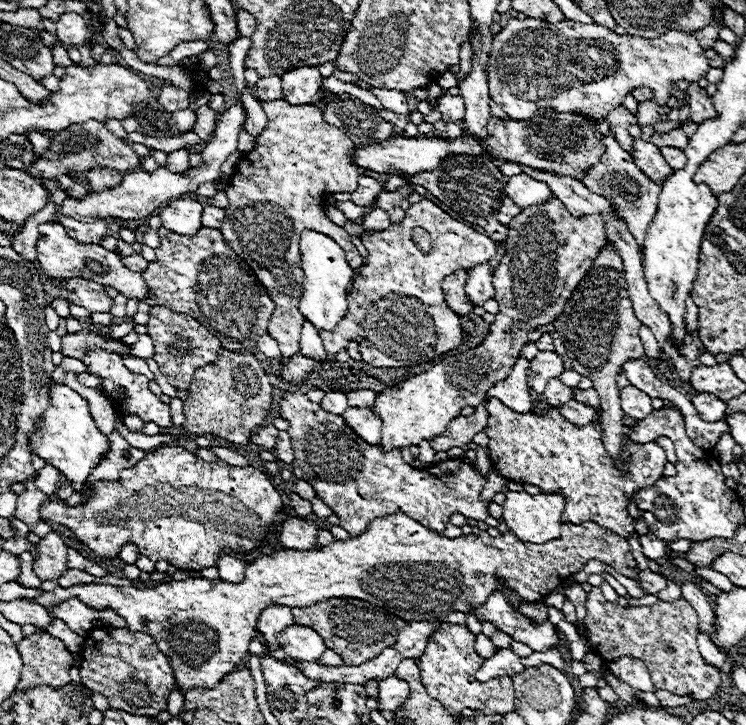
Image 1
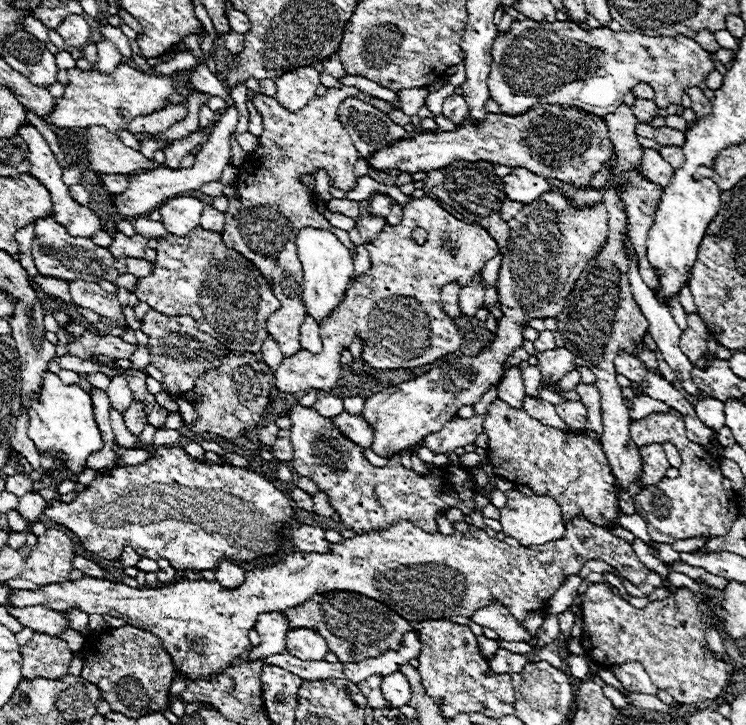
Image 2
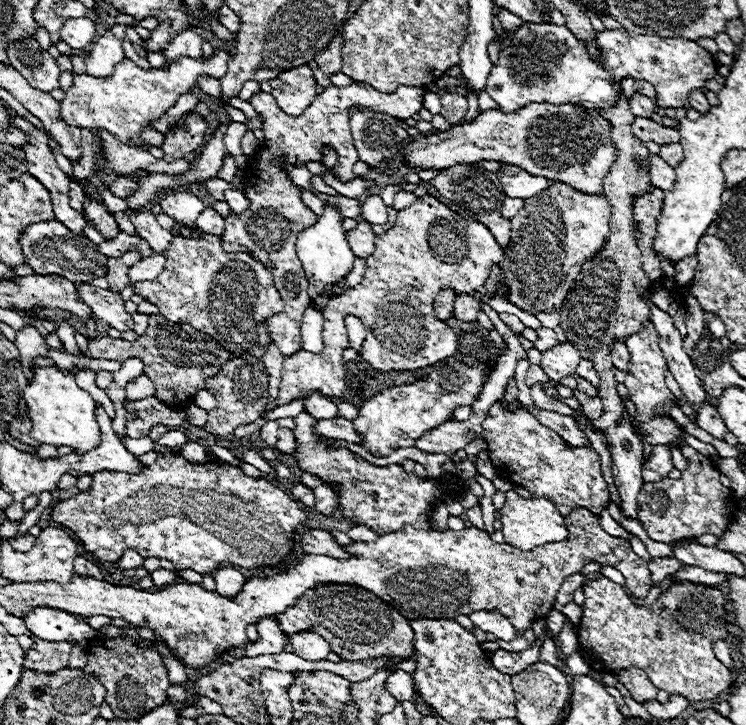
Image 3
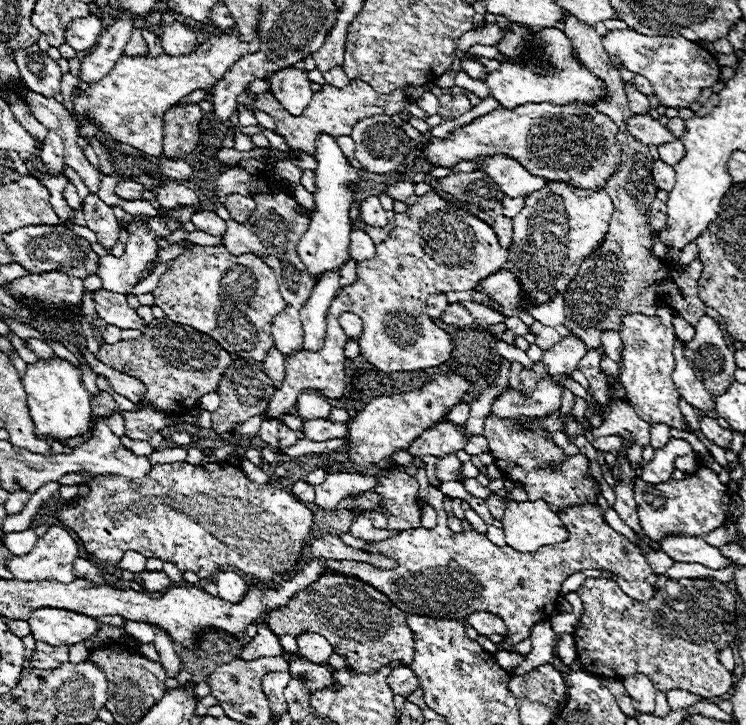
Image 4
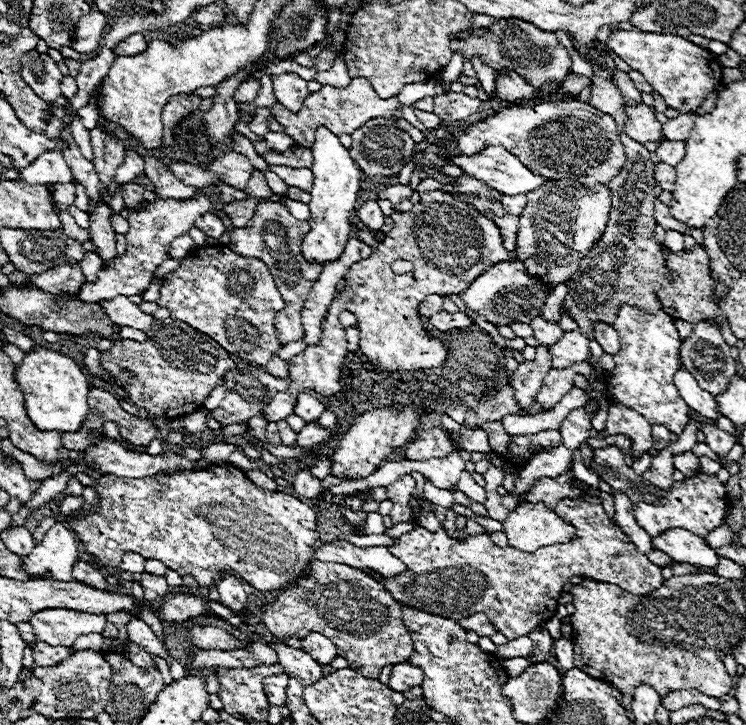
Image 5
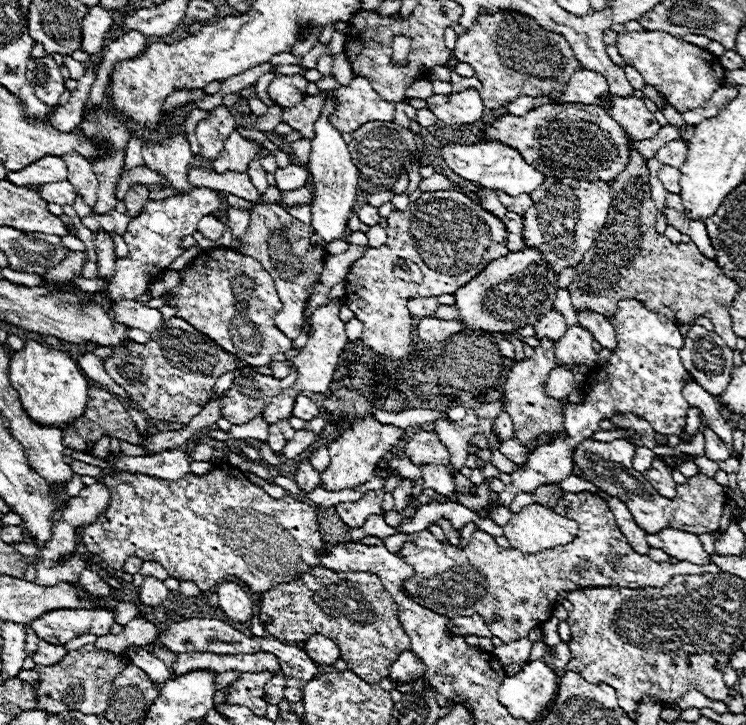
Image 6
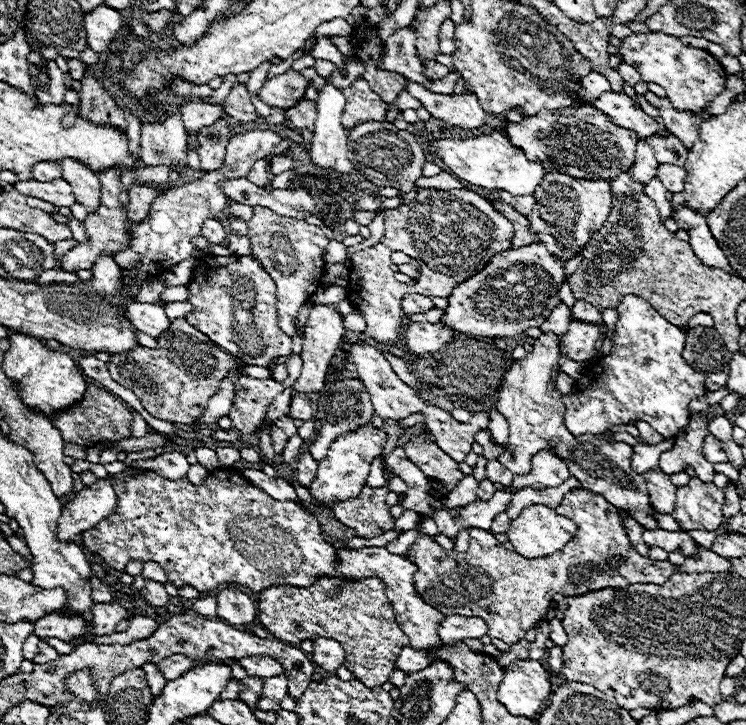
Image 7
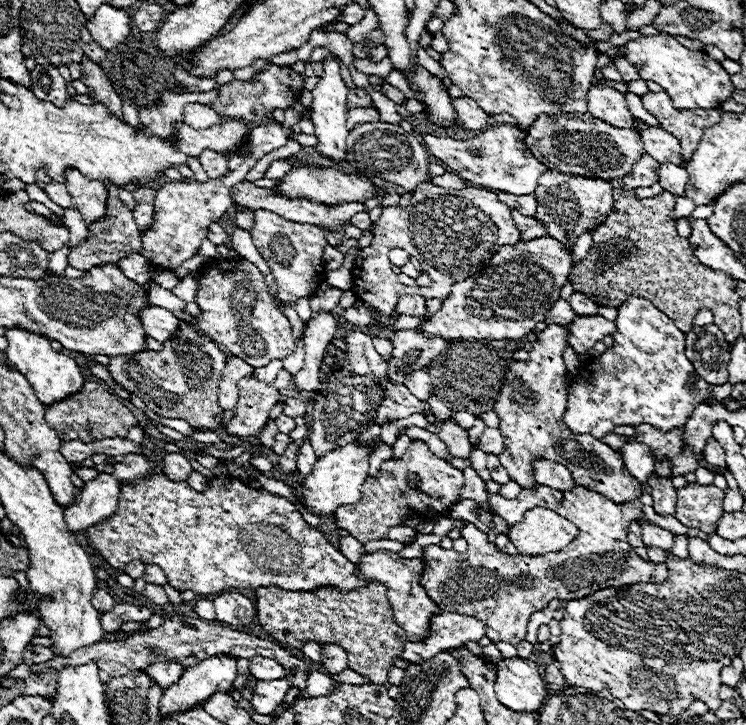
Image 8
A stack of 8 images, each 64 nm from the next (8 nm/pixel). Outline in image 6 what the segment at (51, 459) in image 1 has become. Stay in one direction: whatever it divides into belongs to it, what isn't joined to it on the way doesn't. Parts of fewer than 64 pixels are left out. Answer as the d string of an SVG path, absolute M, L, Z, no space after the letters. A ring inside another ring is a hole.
M26 340L26 346L10 358L10 382L20 392L24 410L38 424L68 428L80 416L84 416L88 400L88 380L78 368L78 364L60 350L50 350L34 340Z

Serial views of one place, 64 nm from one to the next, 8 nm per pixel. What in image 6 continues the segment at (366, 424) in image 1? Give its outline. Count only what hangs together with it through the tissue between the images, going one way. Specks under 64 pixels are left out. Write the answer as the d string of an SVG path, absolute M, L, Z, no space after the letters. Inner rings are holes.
M296 430L296 436L284 446L284 456L286 458L296 458L298 454L302 454L308 446L314 444L314 440L318 438L318 434L308 432L308 430Z

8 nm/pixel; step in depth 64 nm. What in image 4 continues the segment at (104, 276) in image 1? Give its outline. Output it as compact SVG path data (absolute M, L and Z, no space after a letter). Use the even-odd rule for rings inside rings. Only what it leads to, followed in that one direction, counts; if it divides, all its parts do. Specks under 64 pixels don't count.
M36 224L28 228L20 228L8 236L4 236L6 244L12 248L16 262L24 266L28 272L66 272L68 276L76 278L88 278L90 274L98 274L100 256L90 248L90 242L74 234L64 224L58 226L46 226Z

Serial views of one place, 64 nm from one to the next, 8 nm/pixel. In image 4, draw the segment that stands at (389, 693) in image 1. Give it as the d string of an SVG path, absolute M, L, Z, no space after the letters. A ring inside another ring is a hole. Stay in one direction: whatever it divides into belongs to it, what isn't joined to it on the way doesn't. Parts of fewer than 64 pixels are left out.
M404 666L394 668L386 682L388 682L388 686L392 688L394 694L404 696L404 698L408 698L408 696L418 688L418 678L416 678L416 674L414 674L410 668L404 668Z

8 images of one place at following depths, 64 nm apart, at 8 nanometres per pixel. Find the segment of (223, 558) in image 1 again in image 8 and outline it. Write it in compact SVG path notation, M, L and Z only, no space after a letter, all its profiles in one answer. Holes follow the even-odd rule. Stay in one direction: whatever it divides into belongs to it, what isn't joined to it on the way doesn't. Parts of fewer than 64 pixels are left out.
M224 592L214 598L216 620L226 624L250 624L256 616L256 606L250 598L238 592Z

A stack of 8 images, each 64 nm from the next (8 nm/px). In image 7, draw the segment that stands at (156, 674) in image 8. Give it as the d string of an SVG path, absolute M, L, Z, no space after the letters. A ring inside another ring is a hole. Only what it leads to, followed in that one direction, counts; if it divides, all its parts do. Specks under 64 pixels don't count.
M170 656L170 658L162 660L158 664L158 668L160 668L160 672L164 674L166 680L176 680L176 678L180 678L180 674L184 674L190 668L194 668L196 664L198 662L194 662L194 660L186 658L186 656Z

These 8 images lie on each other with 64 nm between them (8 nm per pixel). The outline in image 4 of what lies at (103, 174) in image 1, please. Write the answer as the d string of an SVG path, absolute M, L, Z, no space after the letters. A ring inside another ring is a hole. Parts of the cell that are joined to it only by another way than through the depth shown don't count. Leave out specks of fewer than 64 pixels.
M128 178L128 180L118 182L118 186L116 186L116 190L114 190L114 192L116 192L120 198L124 198L124 200L138 200L138 198L142 198L144 186Z

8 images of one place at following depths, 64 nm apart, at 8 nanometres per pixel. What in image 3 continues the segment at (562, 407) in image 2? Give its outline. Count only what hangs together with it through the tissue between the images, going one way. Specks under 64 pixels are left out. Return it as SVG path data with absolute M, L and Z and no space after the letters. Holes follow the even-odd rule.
M538 384L538 386L536 386L536 390L534 390L534 404L536 404L538 408L554 410L554 412L558 412L558 414L562 414L562 416L576 418L576 410L574 410L574 408L570 408L570 406L566 406L566 404L562 404L562 402L558 402L558 400L548 398L548 396L542 392L540 384Z

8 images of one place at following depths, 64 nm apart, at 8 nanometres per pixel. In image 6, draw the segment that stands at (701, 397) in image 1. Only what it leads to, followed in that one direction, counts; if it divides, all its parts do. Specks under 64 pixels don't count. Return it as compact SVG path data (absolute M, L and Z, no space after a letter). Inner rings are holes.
M706 426L706 428L702 430L702 434L704 434L704 438L706 438L706 456L708 456L710 460L718 462L718 460L730 458L730 450L728 450L726 444L716 436L714 430L710 430L710 428Z

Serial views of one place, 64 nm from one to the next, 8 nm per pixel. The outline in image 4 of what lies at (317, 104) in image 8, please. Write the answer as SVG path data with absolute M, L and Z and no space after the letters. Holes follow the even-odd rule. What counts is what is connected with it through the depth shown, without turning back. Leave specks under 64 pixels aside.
M320 136L316 142L316 210L312 212L310 228L308 232L298 240L298 256L306 266L306 272L316 278L316 282L322 278L324 272L340 270L348 260L350 260L350 216L348 208L350 202L354 202L354 194L346 188L348 182L358 182L358 172L348 164L346 156L342 154L340 146L336 140L330 136Z

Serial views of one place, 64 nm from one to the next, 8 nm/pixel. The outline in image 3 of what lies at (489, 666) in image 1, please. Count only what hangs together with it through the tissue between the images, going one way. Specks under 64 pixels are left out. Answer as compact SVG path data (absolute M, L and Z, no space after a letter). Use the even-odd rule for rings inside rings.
M553 609L546 615L545 622L548 635L554 638L562 630L563 613ZM534 640L534 644L524 650L524 652L506 652L506 650L496 650L490 658L492 666L502 672L502 674L510 674L514 676L516 672L522 672L528 664L536 662L538 658L538 650L540 650L540 640Z

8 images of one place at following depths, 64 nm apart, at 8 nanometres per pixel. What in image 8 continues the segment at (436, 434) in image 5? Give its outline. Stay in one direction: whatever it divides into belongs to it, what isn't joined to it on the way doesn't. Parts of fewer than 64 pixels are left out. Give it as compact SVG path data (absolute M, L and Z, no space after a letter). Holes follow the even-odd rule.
M414 440L400 460L383 462L378 477L370 478L368 476L366 478L364 488L362 488L362 498L356 504L342 504L334 512L336 524L340 528L348 530L362 544L366 544L370 540L384 538L386 532L392 526L400 524L402 516L420 514L422 518L430 520L430 518L434 518L438 514L448 512L450 506L456 504L456 496L458 496L460 488L464 486L464 474L460 470L456 470L454 466L450 466L446 460L434 456L430 452L428 444L422 442L422 440ZM408 470L416 472L422 478L420 494L416 494L416 492L410 494L408 492L408 484L406 484L406 472ZM400 490L404 490L404 492L400 494Z

